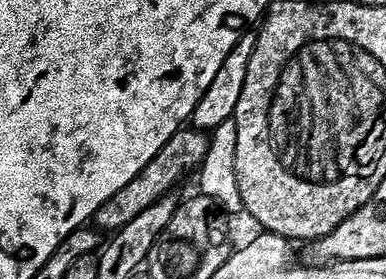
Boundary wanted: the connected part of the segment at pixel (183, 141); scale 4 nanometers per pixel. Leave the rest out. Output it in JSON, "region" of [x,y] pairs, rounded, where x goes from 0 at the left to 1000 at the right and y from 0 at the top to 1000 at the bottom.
{"region":[[[492,452],[466,459],[438,495],[438,509],[427,509],[427,523],[417,523],[417,538],[407,538],[407,552],[396,552],[396,566],[386,566],[386,581],[376,581],[363,616],[345,624],[345,638],[324,652],[324,667],[313,667],[303,695],[293,695],[293,710],[275,717],[251,749],[241,778],[244,814],[267,839],[298,835],[329,796],[342,792],[365,753],[378,753],[396,724],[435,699],[446,685],[443,670],[482,616],[503,620],[516,602],[534,559],[539,491],[534,470],[513,459]]]}

